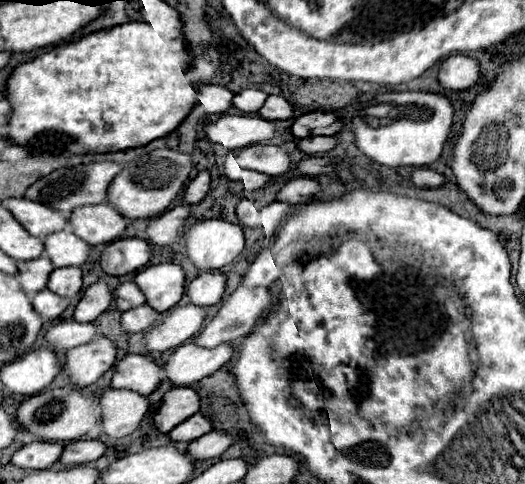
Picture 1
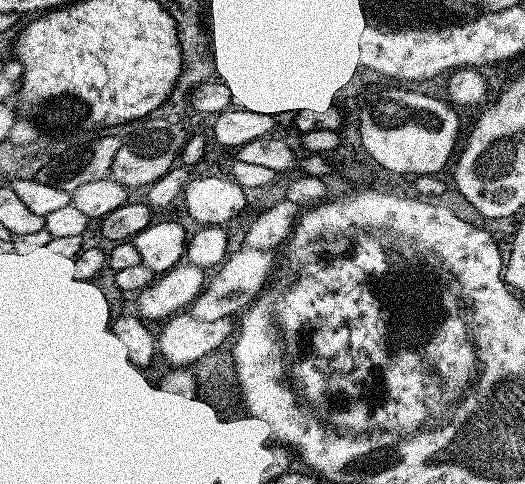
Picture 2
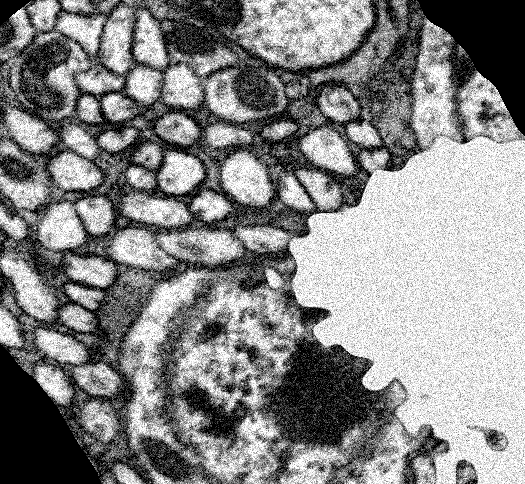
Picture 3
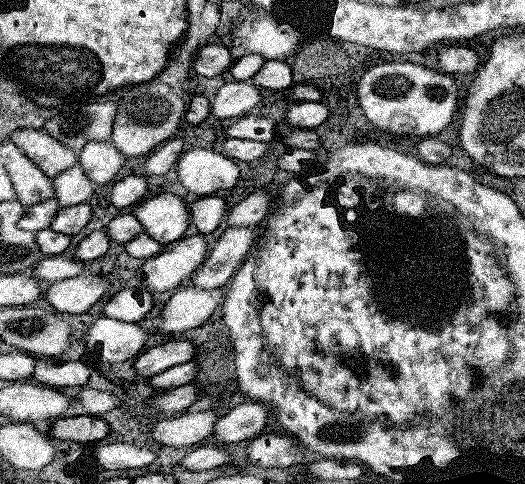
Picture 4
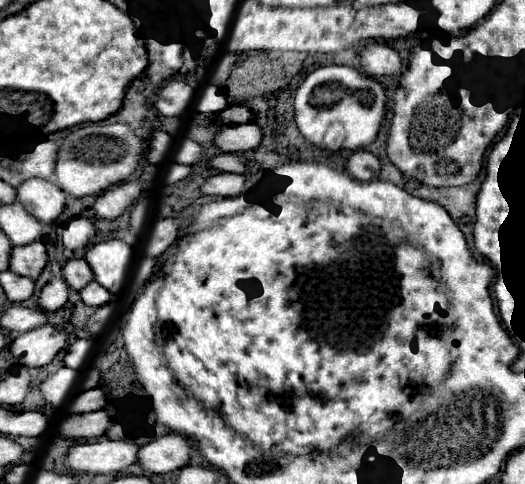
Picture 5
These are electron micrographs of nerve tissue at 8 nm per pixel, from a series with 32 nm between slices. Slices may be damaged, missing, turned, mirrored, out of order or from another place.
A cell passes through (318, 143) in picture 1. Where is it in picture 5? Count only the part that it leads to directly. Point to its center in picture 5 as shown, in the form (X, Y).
(233, 140)

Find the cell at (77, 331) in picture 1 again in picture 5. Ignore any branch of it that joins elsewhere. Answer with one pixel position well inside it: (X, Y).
(17, 319)

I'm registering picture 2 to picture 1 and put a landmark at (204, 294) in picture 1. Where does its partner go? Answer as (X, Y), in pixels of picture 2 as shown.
(208, 251)

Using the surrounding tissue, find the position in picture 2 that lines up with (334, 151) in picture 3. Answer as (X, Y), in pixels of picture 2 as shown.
(241, 123)

